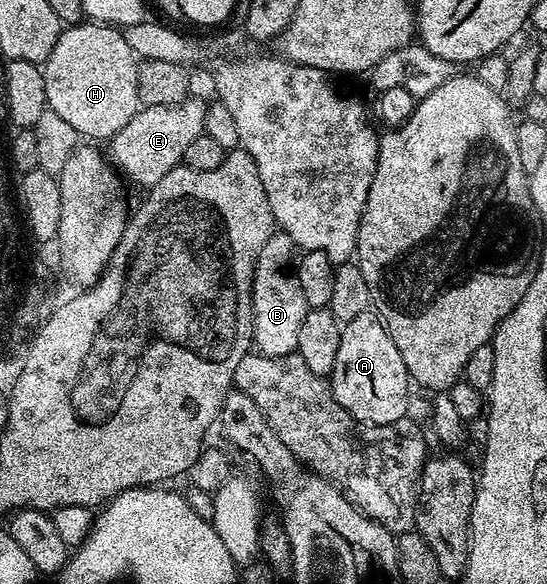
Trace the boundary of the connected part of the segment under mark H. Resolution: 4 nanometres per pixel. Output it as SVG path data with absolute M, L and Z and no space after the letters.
M94 20L68 25L41 66L47 109L62 116L84 139L109 140L141 108L137 96L139 63L122 29Z

